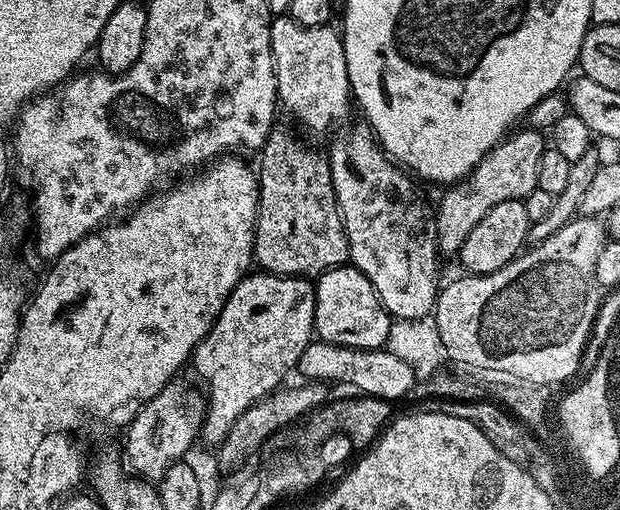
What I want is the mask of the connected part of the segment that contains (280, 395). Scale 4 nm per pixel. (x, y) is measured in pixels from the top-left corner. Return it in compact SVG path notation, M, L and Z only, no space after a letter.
M310 381L299 384L294 386L293 389L281 387L275 393L268 394L263 401L249 407L234 423L234 427L230 427L228 438L218 446L220 465L224 468L224 471L232 471L237 467L243 466L245 464L244 456L247 453L254 452L275 429L280 429L283 425L288 425L291 421L298 420L300 416L303 418L329 400L329 386L325 382Z

